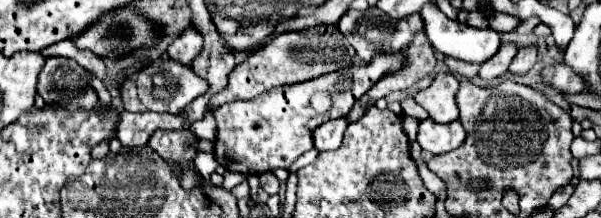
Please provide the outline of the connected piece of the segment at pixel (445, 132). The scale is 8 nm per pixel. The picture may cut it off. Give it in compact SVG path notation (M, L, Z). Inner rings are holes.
M431 118L419 122L417 144L431 154L445 154L459 148L465 140L465 130L459 120L449 124L437 124Z

